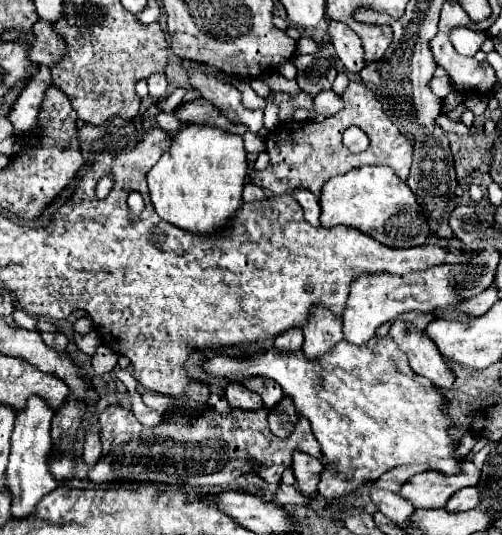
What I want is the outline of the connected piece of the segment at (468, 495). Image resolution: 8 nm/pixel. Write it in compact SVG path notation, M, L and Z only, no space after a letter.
M464 487L460 491L456 491L448 503L446 503L446 511L452 513L460 513L460 511L468 511L474 509L480 503L480 493L476 487Z

